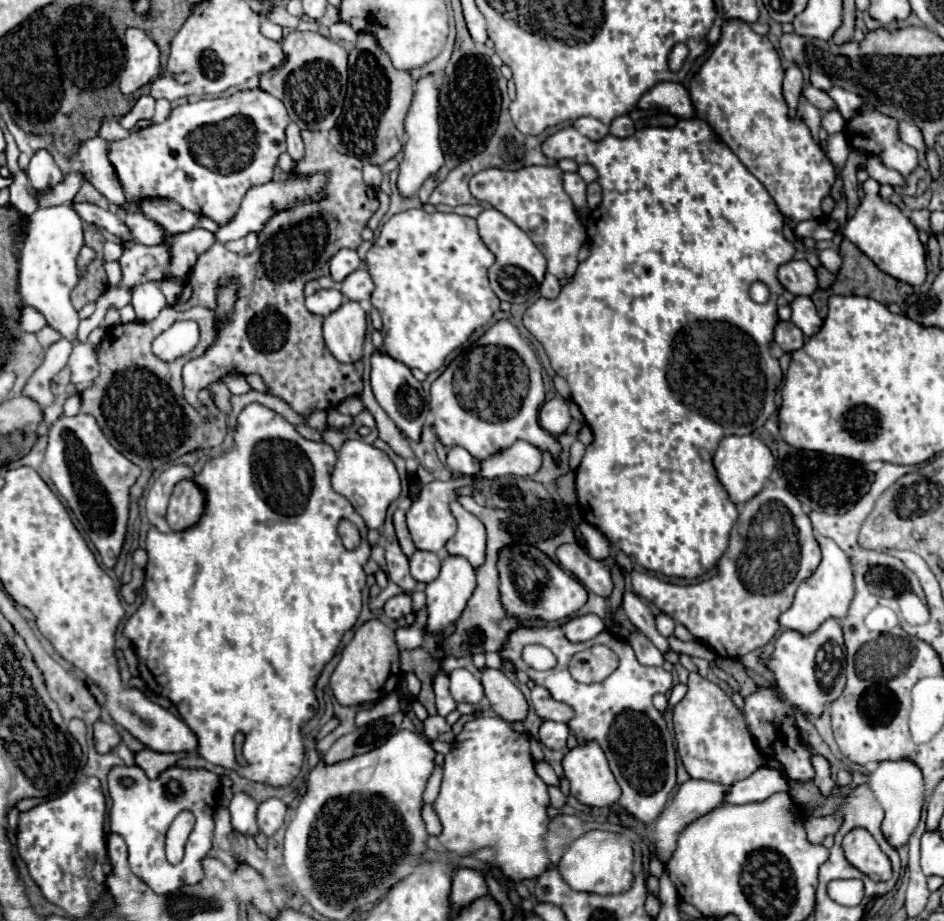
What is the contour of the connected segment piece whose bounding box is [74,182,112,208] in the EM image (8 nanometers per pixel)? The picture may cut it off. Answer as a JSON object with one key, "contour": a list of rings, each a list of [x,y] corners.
{"contour":[[[84,182],[84,184],[82,184],[82,188],[80,188],[80,192],[76,194],[74,202],[92,202],[92,204],[96,204],[96,206],[100,206],[100,208],[112,208],[112,204],[110,204],[90,182]]]}

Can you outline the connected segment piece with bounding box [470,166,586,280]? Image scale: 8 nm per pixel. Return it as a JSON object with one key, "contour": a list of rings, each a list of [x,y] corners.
{"contour":[[[530,166],[516,172],[488,168],[472,176],[470,192],[476,200],[492,204],[498,212],[520,226],[548,260],[548,272],[558,280],[574,276],[578,250],[586,240],[586,229],[578,220],[576,208],[562,188],[562,170],[558,166]]]}

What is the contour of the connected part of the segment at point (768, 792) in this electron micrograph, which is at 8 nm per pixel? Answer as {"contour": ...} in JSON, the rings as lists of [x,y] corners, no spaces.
{"contour":[[[762,766],[746,780],[732,784],[726,792],[724,804],[748,804],[748,802],[762,802],[776,792],[788,792],[788,780],[780,770]]]}

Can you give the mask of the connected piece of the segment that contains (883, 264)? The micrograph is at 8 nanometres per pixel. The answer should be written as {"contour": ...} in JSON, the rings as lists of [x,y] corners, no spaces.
{"contour":[[[872,178],[864,182],[866,196],[860,202],[860,208],[856,210],[854,218],[848,220],[848,224],[840,230],[844,238],[854,242],[882,272],[888,276],[894,276],[896,280],[902,280],[910,284],[912,288],[920,288],[926,280],[926,252],[922,242],[918,240],[918,232],[914,224],[890,202],[882,200],[878,196],[880,184]]]}

